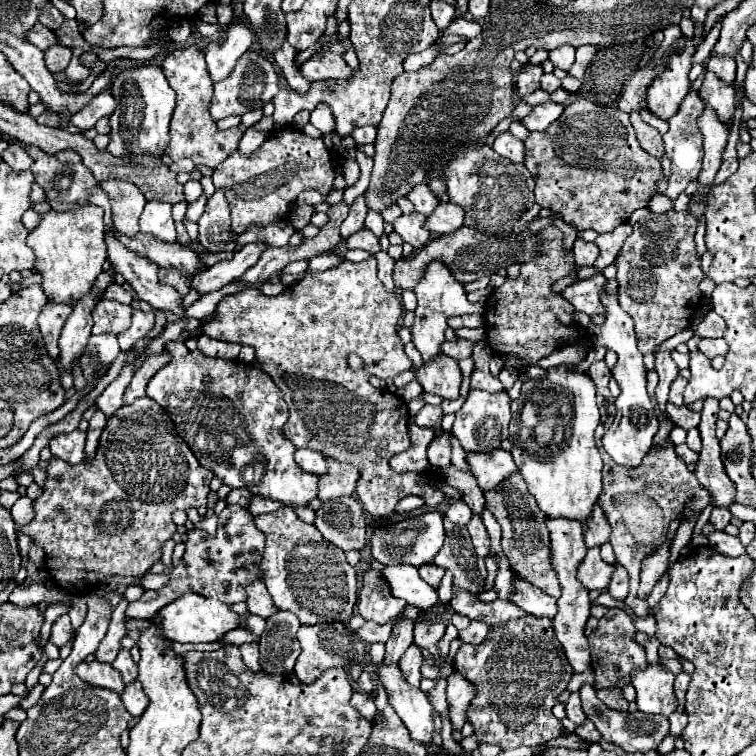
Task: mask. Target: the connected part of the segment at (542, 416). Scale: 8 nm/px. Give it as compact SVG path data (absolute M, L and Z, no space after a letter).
M564 366L548 368L546 378L524 382L520 398L512 400L514 416L510 420L512 456L528 484L530 494L536 498L538 508L548 518L568 518L586 524L592 518L592 510L602 490L602 458L594 444L594 430L600 424L596 406L596 388L588 374L566 370Z

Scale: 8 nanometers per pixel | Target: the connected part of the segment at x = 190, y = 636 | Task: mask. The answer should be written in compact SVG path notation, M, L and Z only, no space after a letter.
M186 592L174 602L160 608L154 614L154 622L160 626L162 634L174 642L216 642L224 632L240 626L238 614L232 612L228 604L214 598L206 598L196 592Z

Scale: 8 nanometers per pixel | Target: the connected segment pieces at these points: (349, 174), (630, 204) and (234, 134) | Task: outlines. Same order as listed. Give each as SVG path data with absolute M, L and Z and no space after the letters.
M347 159L343 165L343 175L346 179L346 188L354 185L359 178L360 170L356 161Z
M578 98L564 108L564 114L550 124L544 132L530 132L526 146L526 168L536 178L536 202L542 208L558 212L566 222L580 230L596 230L600 234L612 232L616 226L628 222L636 208L644 208L656 194L656 182L662 176L660 160L644 152L634 136L634 128L626 112L618 108L600 106L590 100Z
M198 46L176 48L162 62L164 76L172 90L176 92L176 108L170 120L170 152L168 156L176 162L182 158L190 158L194 164L204 164L216 168L226 156L230 156L238 148L238 140L242 132L238 127L218 130L212 120L208 108L212 100L212 80L206 70L204 52Z

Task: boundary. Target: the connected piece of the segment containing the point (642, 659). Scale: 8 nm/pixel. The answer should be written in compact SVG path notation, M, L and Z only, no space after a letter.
M610 608L602 618L598 628L588 636L590 654L592 654L592 668L596 672L594 690L618 687L630 684L632 672L640 672L646 668L646 652L644 646L634 640L636 628L634 620L622 608Z

